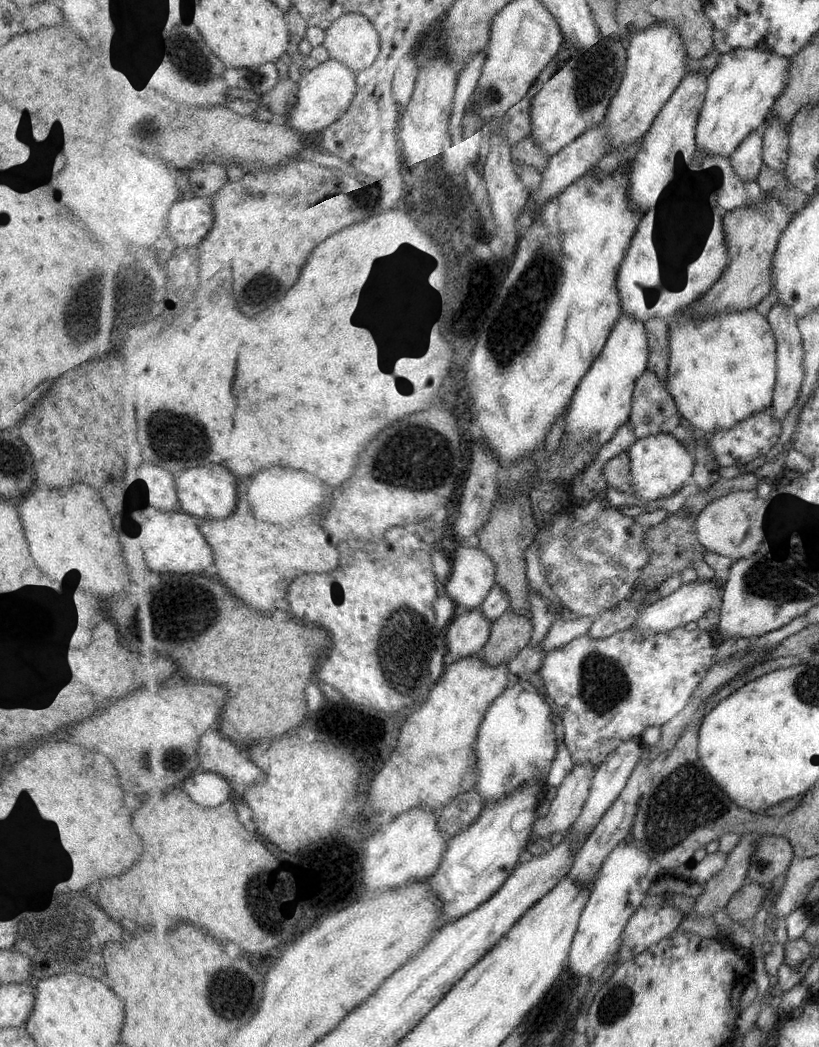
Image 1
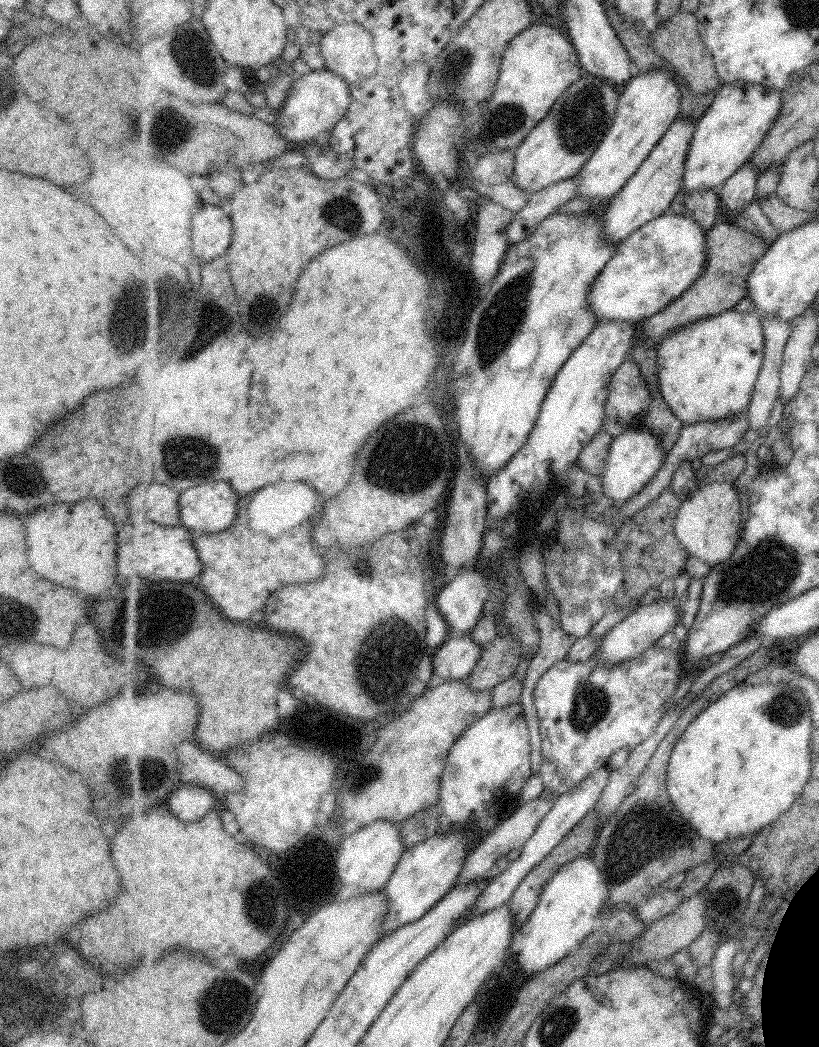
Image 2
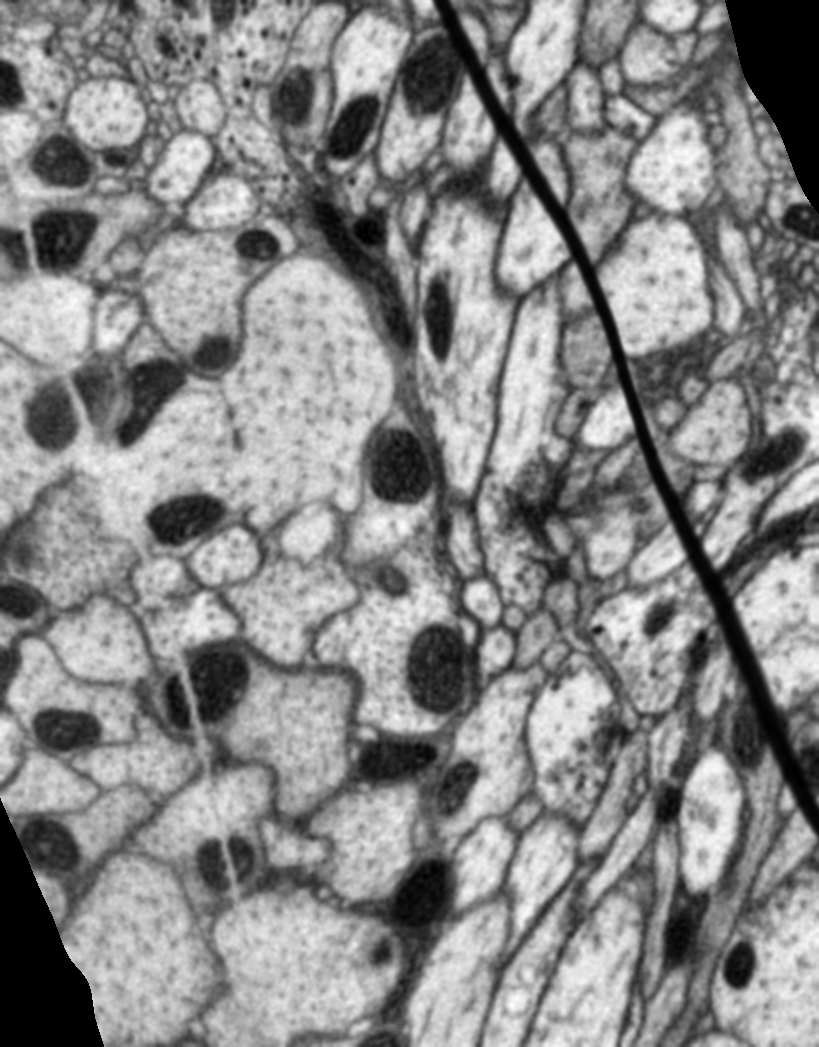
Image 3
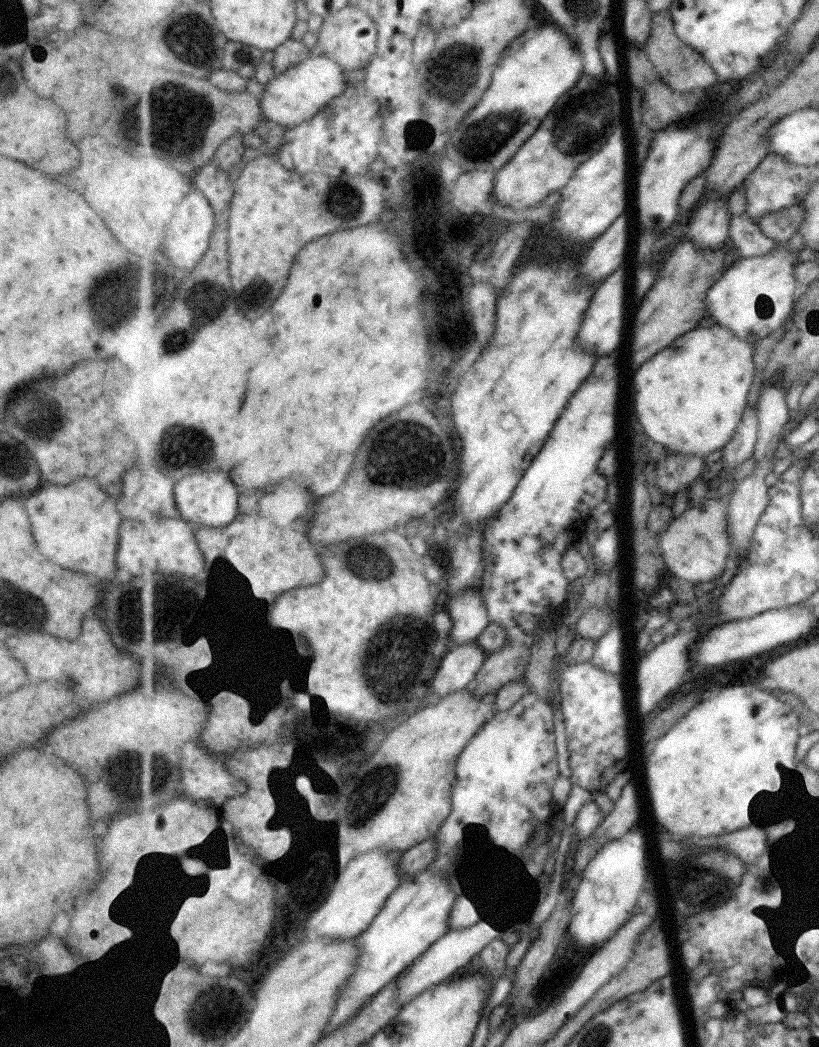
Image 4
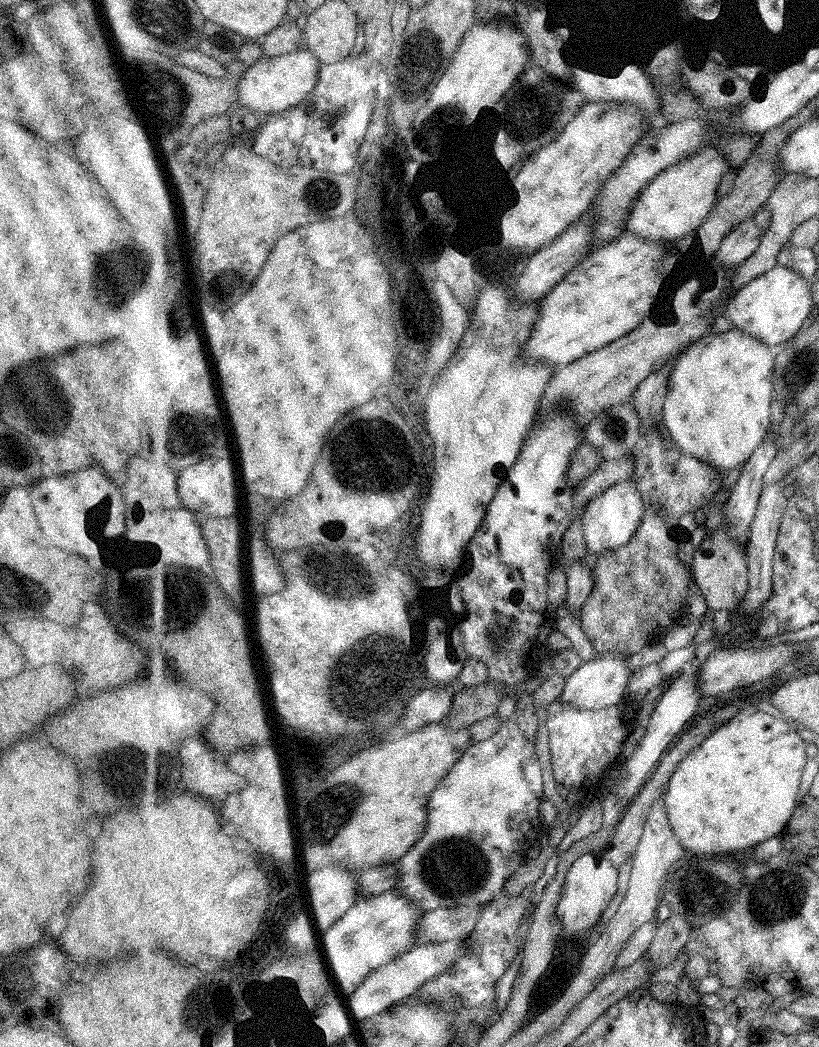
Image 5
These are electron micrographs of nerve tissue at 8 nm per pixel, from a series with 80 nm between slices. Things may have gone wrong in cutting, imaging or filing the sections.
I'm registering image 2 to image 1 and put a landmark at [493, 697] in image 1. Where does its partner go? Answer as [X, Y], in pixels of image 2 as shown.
[480, 711]

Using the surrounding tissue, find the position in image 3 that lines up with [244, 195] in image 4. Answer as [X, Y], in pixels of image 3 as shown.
[152, 279]

